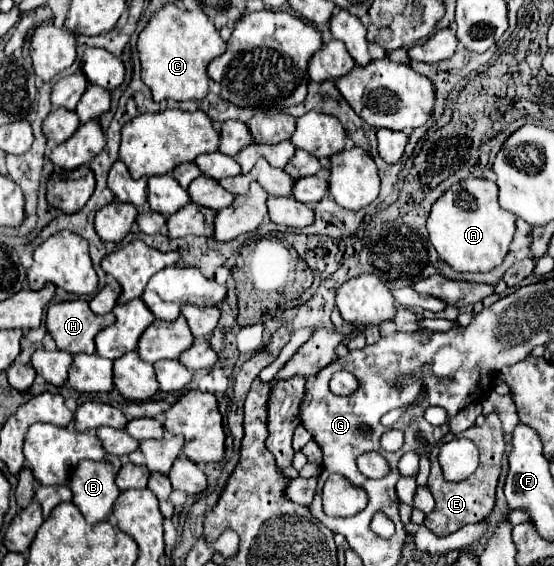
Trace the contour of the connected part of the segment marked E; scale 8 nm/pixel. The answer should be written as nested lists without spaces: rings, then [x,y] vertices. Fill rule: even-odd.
[[[488,415],[484,425],[482,427],[470,427],[466,429],[462,435],[458,437],[466,437],[470,439],[478,449],[480,449],[480,465],[478,465],[478,471],[474,471],[468,479],[464,481],[458,481],[458,483],[448,483],[444,481],[442,477],[442,469],[440,469],[440,463],[438,463],[438,447],[442,443],[448,443],[450,439],[454,439],[454,435],[446,435],[438,445],[432,447],[430,451],[430,461],[432,461],[432,469],[430,469],[430,477],[428,477],[428,487],[436,499],[436,507],[432,513],[428,513],[424,517],[424,525],[438,537],[446,537],[454,531],[458,531],[460,527],[464,525],[470,525],[470,523],[478,523],[482,519],[488,517],[488,513],[494,509],[494,503],[496,503],[496,483],[498,483],[498,477],[500,477],[500,463],[502,463],[502,457],[504,457],[504,439],[502,439],[502,425],[500,425],[500,419],[498,415]]]

